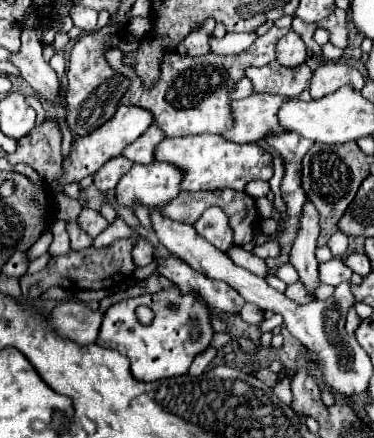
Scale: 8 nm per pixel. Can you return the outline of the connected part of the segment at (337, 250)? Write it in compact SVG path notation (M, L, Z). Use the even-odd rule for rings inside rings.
M337 231L329 239L327 246L333 257L342 257L348 248L348 238L341 231Z

